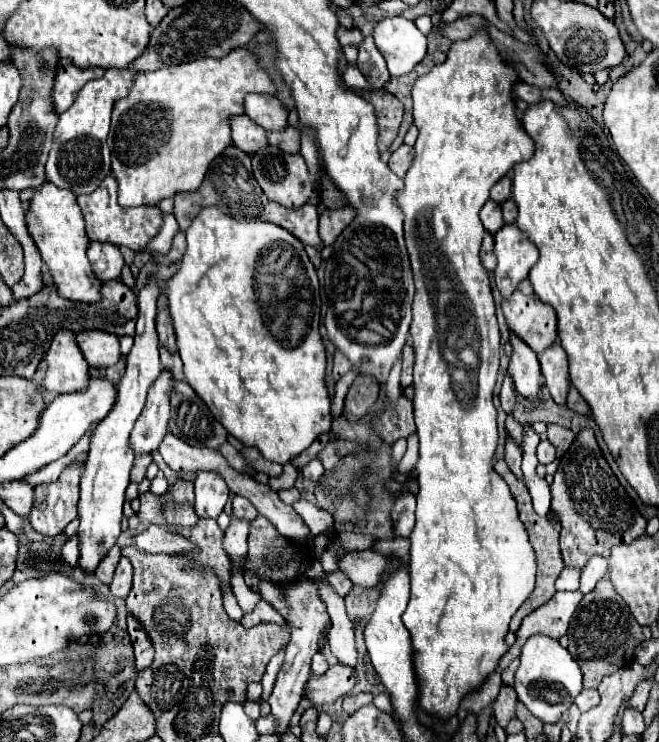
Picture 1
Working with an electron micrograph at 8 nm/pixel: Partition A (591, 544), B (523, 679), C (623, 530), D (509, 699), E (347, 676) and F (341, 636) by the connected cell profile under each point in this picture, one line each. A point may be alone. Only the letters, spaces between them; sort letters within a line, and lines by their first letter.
A C
B
D
E
F

